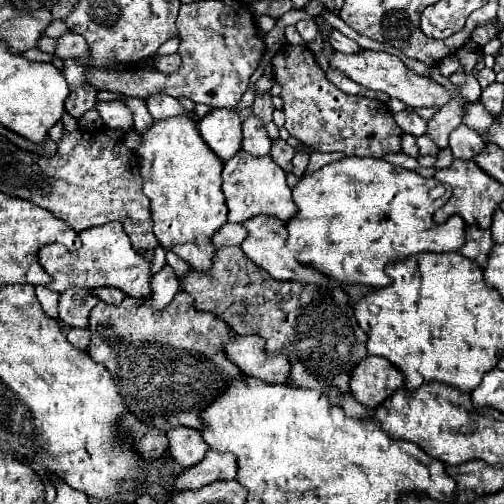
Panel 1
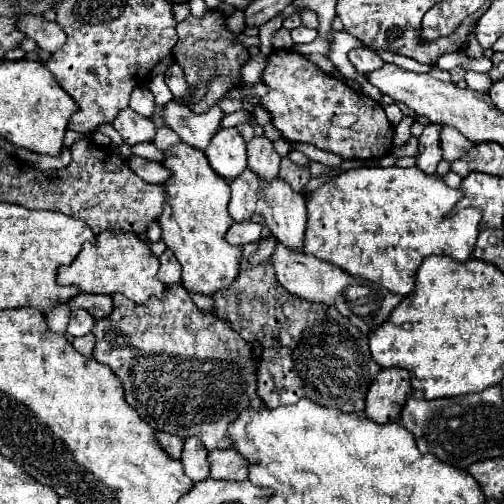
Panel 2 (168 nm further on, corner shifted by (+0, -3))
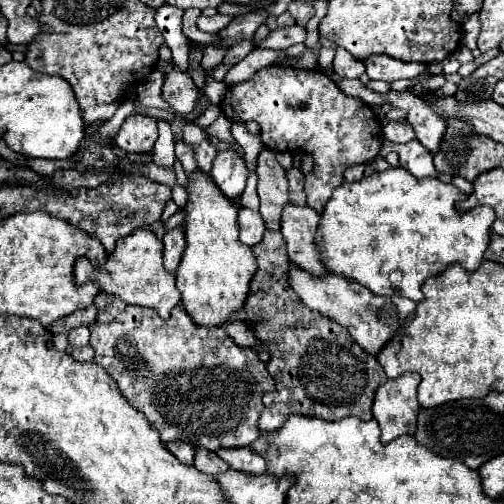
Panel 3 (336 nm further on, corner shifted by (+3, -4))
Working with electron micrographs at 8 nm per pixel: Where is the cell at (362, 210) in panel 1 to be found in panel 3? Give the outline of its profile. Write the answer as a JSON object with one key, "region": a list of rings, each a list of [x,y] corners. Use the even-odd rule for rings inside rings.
{"region":[[[403,167],[373,173],[371,177],[355,183],[345,181],[333,191],[333,197],[327,201],[321,215],[317,243],[323,263],[331,273],[357,281],[375,295],[401,295],[419,303],[423,299],[421,287],[427,279],[439,275],[451,263],[459,263],[467,271],[475,271],[489,247],[491,225],[495,221],[493,207],[479,205],[471,211],[457,211],[455,203],[461,199],[463,193],[455,185],[441,183],[437,177],[417,179]]]}

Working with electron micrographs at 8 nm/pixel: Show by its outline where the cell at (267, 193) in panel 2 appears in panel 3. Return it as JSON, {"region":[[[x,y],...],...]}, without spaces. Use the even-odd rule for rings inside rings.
{"region":[[[299,205],[285,207],[281,219],[281,233],[287,241],[287,253],[291,261],[315,277],[323,277],[329,273],[315,241],[319,221],[321,215],[317,215],[317,211]]]}

